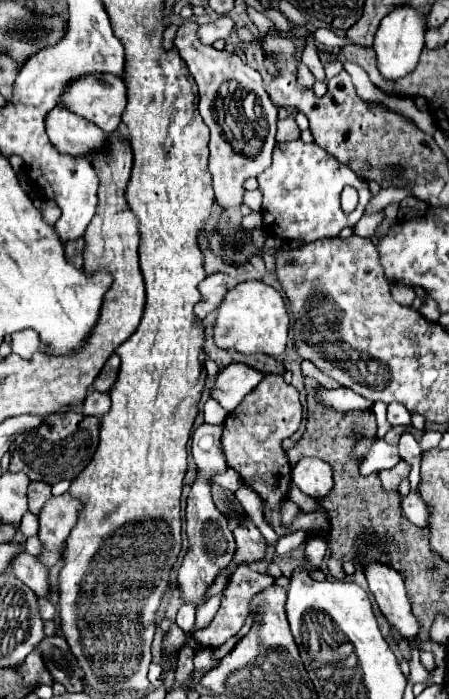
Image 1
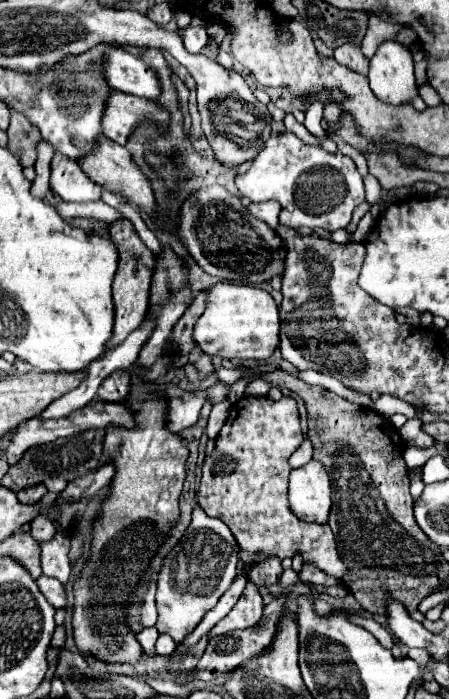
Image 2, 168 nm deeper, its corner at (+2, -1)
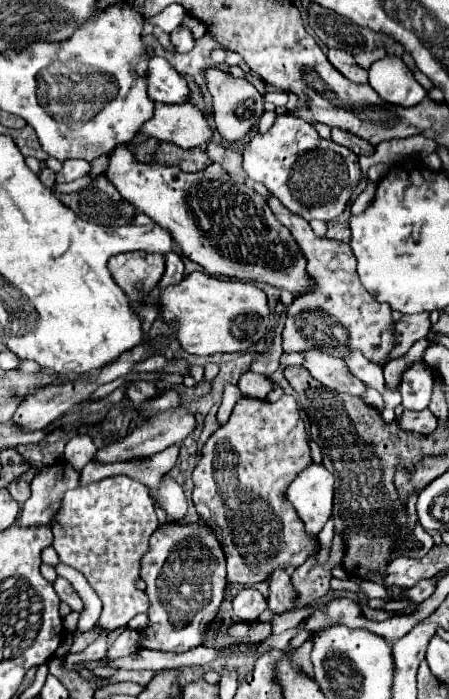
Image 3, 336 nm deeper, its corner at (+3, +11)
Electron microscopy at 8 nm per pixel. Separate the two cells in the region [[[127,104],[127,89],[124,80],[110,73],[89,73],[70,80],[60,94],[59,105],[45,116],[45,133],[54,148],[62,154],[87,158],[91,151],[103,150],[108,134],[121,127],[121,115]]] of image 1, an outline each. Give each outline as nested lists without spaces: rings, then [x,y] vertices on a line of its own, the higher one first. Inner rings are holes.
[[[110,73],[81,75],[66,84],[65,90],[60,94],[59,104],[110,134],[121,127],[121,115],[127,104],[126,85],[121,77]]]
[[[60,104],[48,111],[44,124],[45,133],[48,135],[50,143],[62,154],[87,158],[91,151],[103,150],[104,144],[108,139],[108,134],[102,131],[100,127],[87,119],[83,119],[81,115],[67,111]]]

